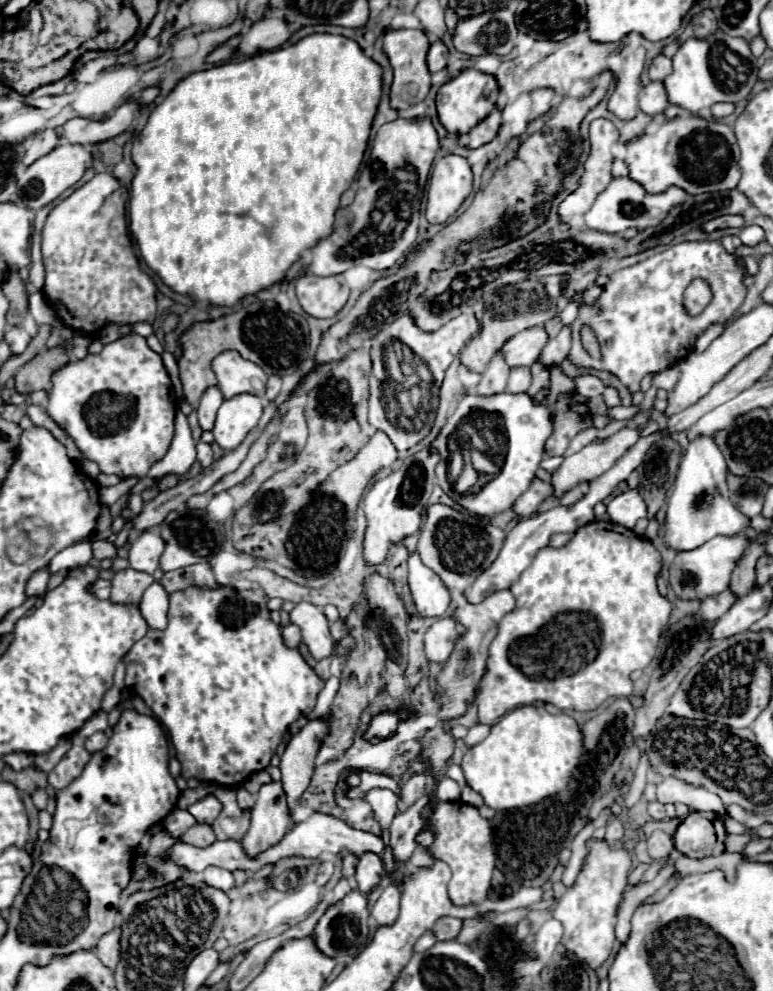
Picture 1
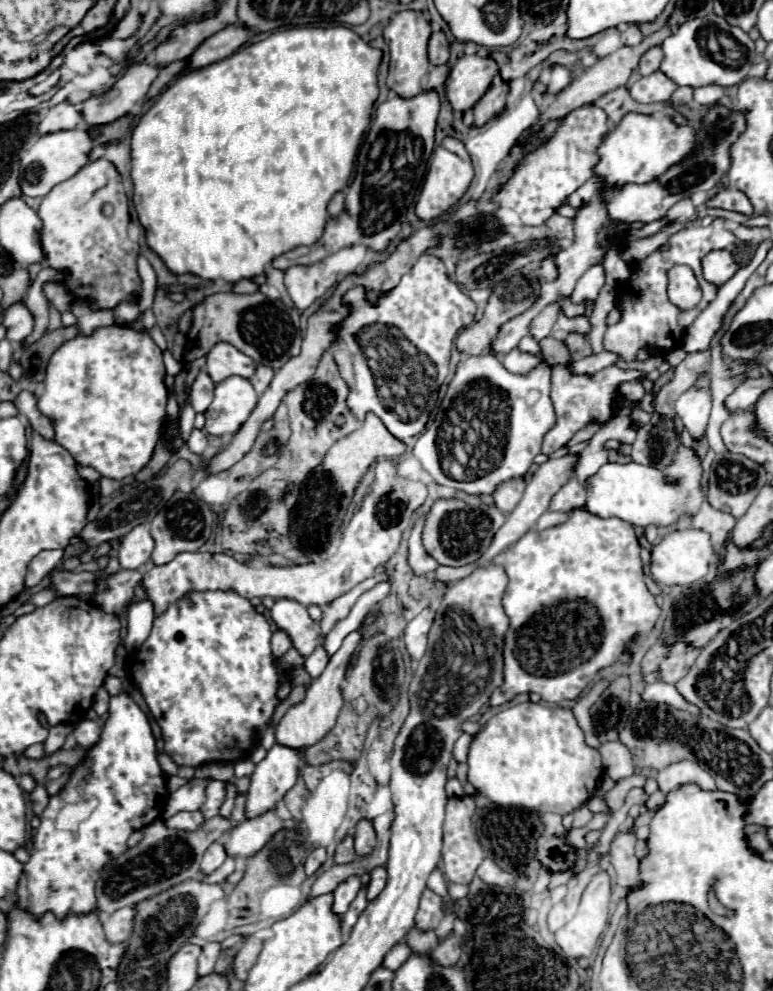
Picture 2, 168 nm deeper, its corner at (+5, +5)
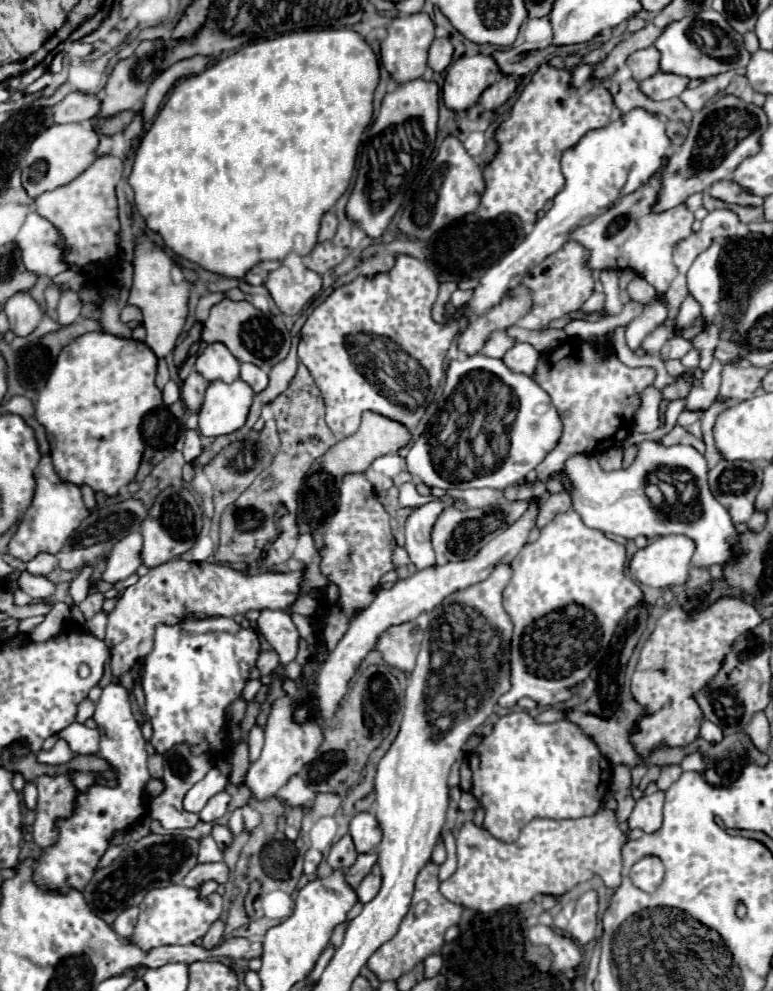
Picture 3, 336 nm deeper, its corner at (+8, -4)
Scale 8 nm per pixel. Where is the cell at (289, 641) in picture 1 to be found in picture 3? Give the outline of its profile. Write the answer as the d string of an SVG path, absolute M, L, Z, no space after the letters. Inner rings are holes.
M266 650L266 652L262 652L262 654L258 656L258 660L256 660L256 668L260 670L262 676L270 674L276 666L278 666L278 654L276 654L274 650Z

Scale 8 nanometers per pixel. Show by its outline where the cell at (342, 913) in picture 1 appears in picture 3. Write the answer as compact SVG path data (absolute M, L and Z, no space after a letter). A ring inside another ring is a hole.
M358 854L358 860L356 860L356 864L346 872L346 880L354 886L354 888L358 888L358 884L360 884L360 880L370 872L370 868L376 864L376 860L378 860L378 856L376 854Z

